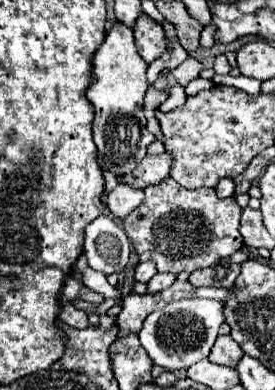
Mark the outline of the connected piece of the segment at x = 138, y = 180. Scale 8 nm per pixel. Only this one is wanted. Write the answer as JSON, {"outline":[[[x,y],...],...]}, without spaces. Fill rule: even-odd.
{"outline":[[[163,153],[159,157],[147,155],[145,159],[139,161],[135,171],[119,177],[117,181],[131,185],[135,189],[145,189],[147,185],[157,185],[159,181],[169,177],[169,169],[171,169],[171,157],[167,153]]]}

